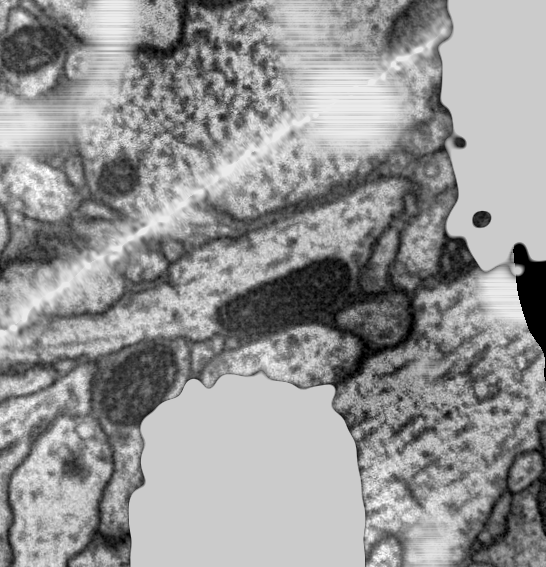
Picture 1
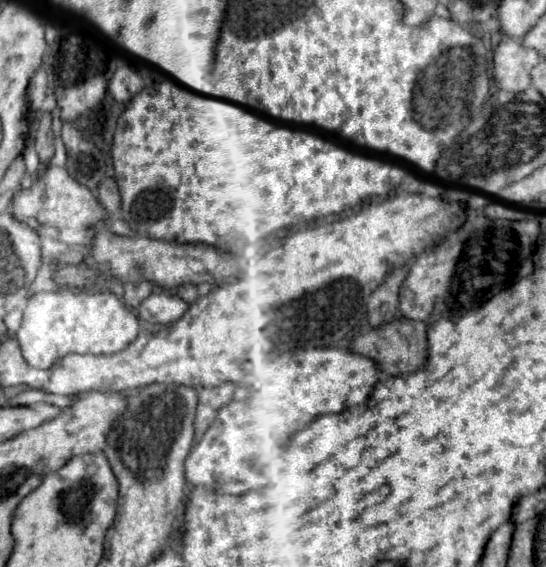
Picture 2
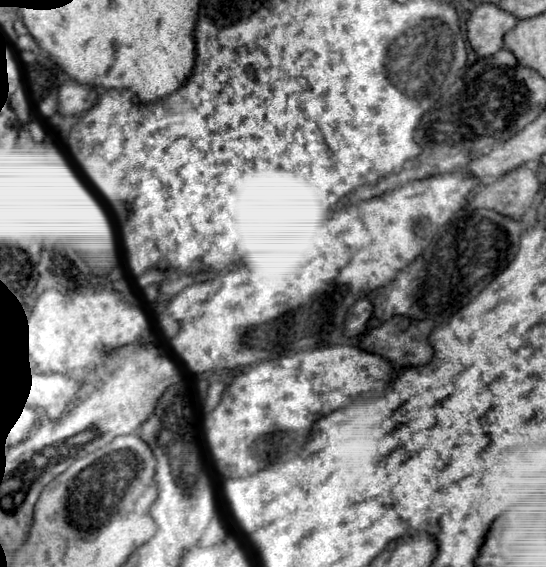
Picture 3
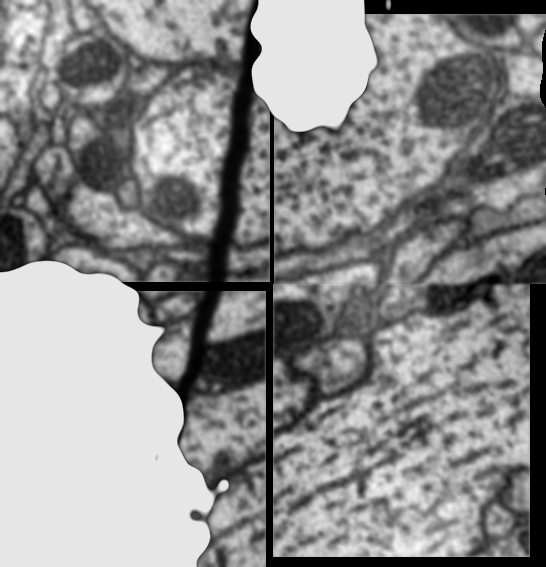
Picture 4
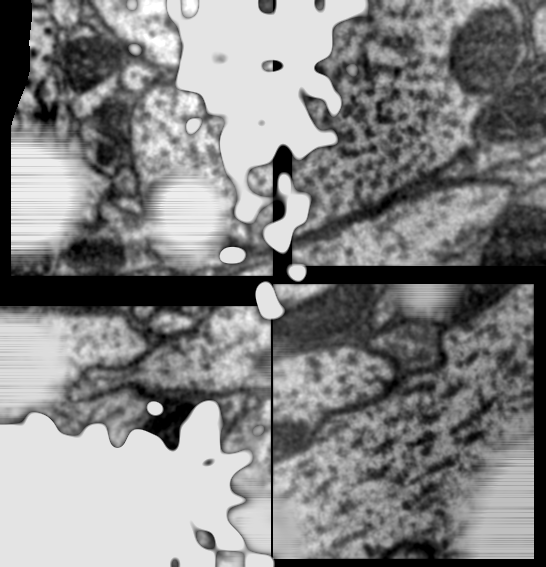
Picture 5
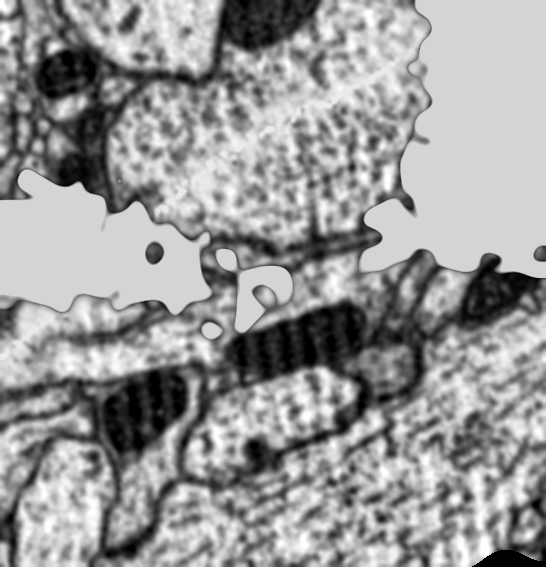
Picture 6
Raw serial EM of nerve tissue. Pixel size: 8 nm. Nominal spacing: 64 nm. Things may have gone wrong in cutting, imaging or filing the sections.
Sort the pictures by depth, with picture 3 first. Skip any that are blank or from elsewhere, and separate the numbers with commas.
3, 5, 2, 1, 6, 4

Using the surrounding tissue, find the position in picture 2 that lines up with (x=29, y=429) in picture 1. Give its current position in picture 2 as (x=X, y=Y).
(x=35, y=463)

